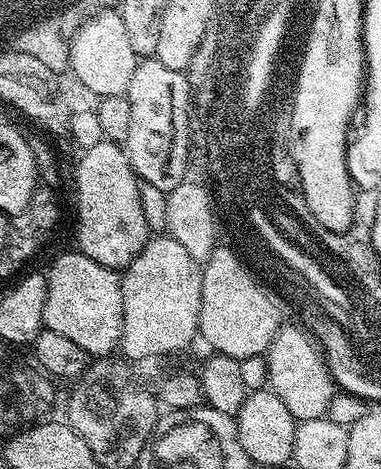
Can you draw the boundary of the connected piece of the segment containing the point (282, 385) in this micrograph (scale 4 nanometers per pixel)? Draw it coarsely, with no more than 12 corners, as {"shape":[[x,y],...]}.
{"shape":[[278,327],[269,387],[294,420],[326,418],[335,382],[310,332]]}

